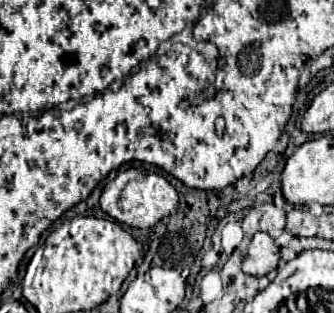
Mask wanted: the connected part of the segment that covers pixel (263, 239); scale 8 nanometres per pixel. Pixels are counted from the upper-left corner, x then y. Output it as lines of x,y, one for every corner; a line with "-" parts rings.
257,233
251,239
247,255
243,259
243,271
259,277
277,269
277,263
279,263
279,247
267,233

